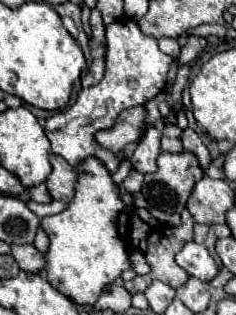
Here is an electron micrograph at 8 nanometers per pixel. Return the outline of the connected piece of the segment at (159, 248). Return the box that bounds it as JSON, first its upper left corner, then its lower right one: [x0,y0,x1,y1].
[145,209,195,289]

